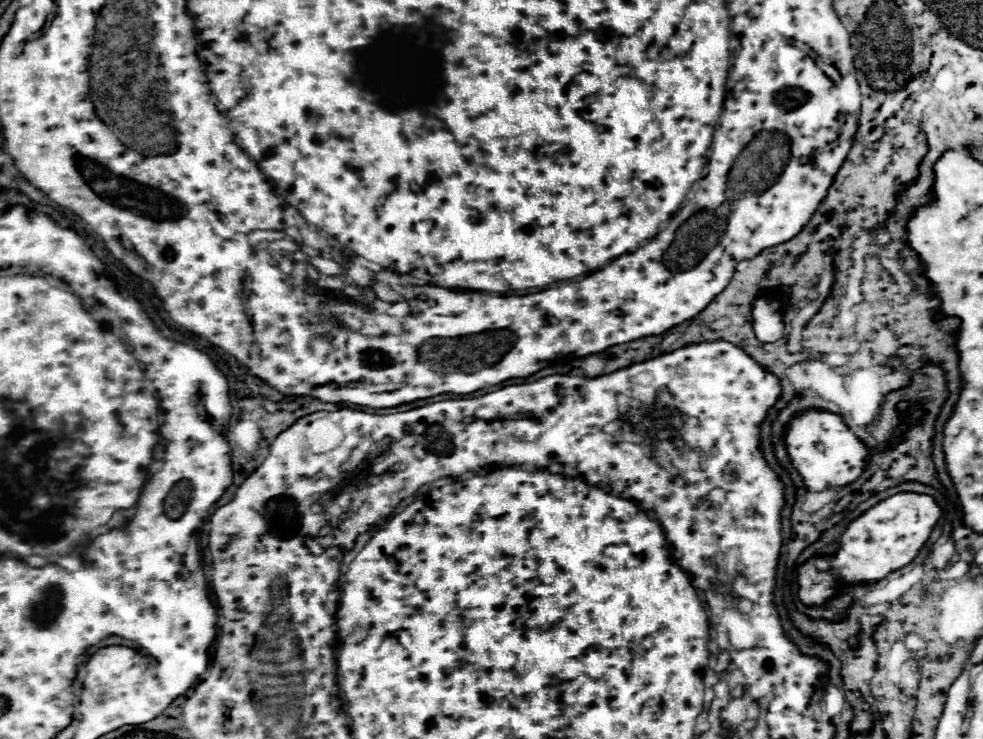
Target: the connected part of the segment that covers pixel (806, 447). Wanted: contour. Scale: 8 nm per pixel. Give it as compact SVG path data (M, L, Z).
M807 408L789 420L785 426L785 446L793 468L801 474L809 492L821 492L825 488L839 488L855 482L867 468L867 458L875 454L875 450L867 448L865 442L855 436L841 414L819 408Z

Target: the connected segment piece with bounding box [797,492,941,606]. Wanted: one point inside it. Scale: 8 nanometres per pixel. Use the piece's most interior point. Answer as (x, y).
(886, 537)

